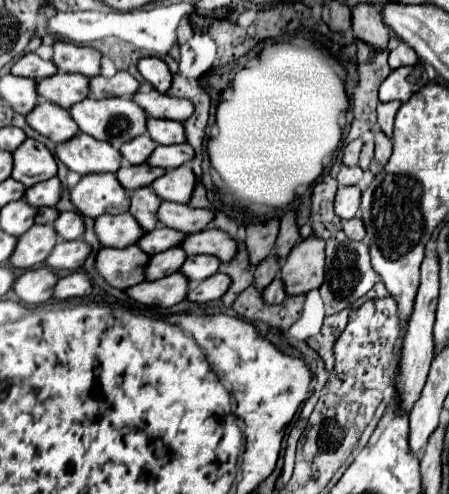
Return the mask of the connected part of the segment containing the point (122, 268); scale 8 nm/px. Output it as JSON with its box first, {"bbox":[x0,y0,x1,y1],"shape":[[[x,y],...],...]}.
{"bbox":[96,246,148,290],"shape":[[[140,246],[102,248],[96,258],[96,268],[104,276],[104,280],[120,290],[144,282],[146,266],[148,266],[148,254],[142,252]]]}

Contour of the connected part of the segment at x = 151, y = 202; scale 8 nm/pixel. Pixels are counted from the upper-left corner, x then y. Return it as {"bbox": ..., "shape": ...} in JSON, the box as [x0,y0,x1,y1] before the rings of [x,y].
{"bbox":[130,186,162,232],"shape":[[[150,186],[146,188],[138,188],[130,194],[132,198],[132,206],[130,206],[130,214],[136,216],[136,220],[140,222],[140,226],[150,232],[152,228],[156,228],[158,220],[156,220],[156,208],[160,208],[162,200],[152,192]]]}

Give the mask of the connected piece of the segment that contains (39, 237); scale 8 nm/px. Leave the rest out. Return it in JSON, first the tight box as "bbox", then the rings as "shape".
{"bbox":[10,224,58,268],"shape":[[[34,224],[26,234],[18,238],[16,252],[10,256],[10,264],[14,268],[32,268],[44,264],[52,248],[56,246],[58,236],[54,226]]]}

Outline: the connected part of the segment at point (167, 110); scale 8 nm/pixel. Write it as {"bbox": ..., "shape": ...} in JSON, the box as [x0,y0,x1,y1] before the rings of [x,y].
{"bbox":[132,90,194,122],"shape":[[[156,90],[150,92],[138,92],[132,96],[136,104],[140,104],[152,118],[168,118],[168,120],[178,120],[184,122],[188,116],[192,116],[194,108],[192,102],[186,98],[176,98],[168,94],[160,94]]]}

